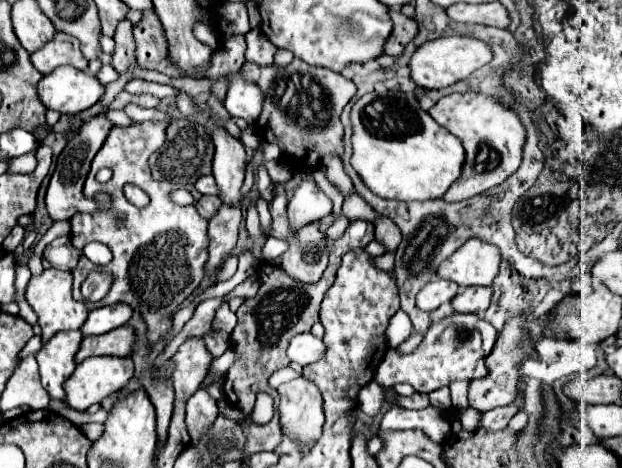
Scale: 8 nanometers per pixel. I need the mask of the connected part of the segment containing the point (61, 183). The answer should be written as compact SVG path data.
M96 115L90 121L84 121L80 125L80 129L68 139L64 151L58 157L56 169L52 173L52 179L50 179L50 185L46 191L46 209L48 209L48 215L52 217L52 221L70 219L74 213L80 213L80 211L94 211L94 203L82 195L82 185L90 171L94 155L104 145L112 127L114 127L114 123L108 119L108 115Z

